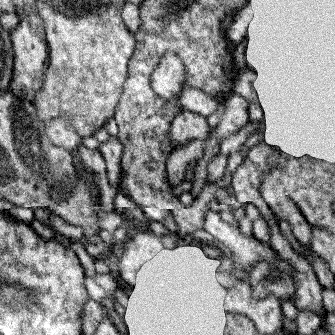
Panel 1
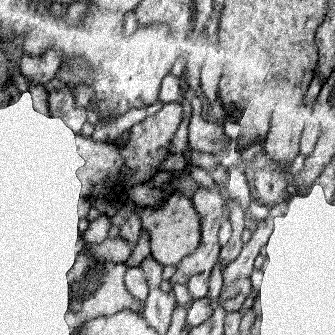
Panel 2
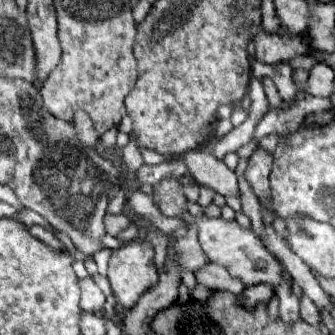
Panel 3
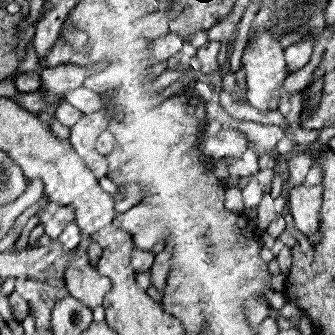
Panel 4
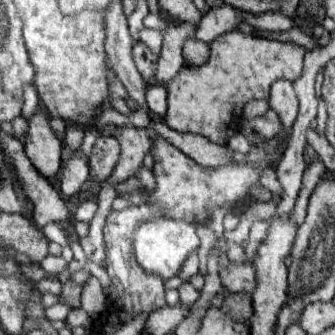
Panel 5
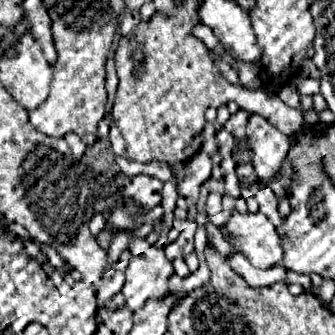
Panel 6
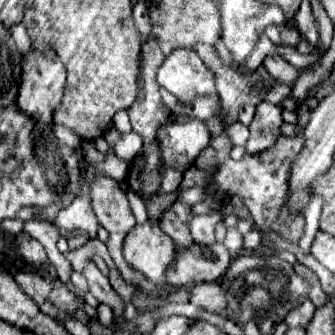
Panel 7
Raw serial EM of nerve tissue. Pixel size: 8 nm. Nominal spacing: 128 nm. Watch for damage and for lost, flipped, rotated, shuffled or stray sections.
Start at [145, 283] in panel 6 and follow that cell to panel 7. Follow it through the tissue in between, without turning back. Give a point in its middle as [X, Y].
[151, 252]

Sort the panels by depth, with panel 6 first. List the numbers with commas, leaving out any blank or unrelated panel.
6, 3, 1, 7, 2, 5, 4

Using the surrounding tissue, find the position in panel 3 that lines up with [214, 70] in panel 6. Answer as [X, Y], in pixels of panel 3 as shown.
[229, 61]

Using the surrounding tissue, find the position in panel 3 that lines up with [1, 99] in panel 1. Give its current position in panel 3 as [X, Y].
[13, 97]

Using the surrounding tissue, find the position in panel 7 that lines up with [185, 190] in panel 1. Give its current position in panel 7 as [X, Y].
[197, 188]

